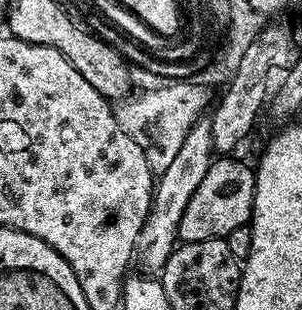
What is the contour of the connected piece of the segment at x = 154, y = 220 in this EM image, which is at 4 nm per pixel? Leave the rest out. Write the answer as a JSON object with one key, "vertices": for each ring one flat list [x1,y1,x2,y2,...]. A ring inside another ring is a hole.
{"vertices":[[201,119,190,127,182,147,178,147,178,155,170,162,170,167,158,175,152,195,152,209,148,212,146,223,140,232,138,242,138,261,148,269,163,270,172,250,178,244,182,211,186,211,186,203,190,203,190,195,198,191,202,179,206,179,206,171,210,171,214,160,212,148,212,122]]}

